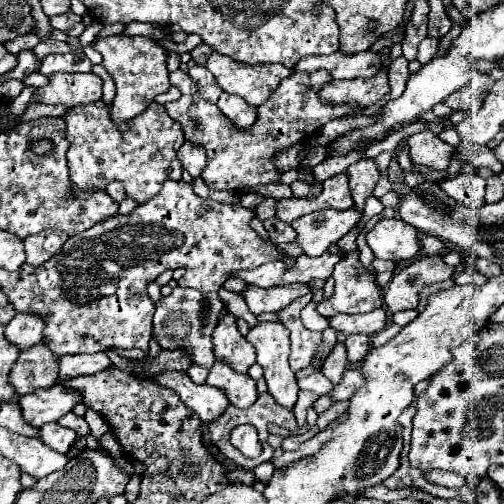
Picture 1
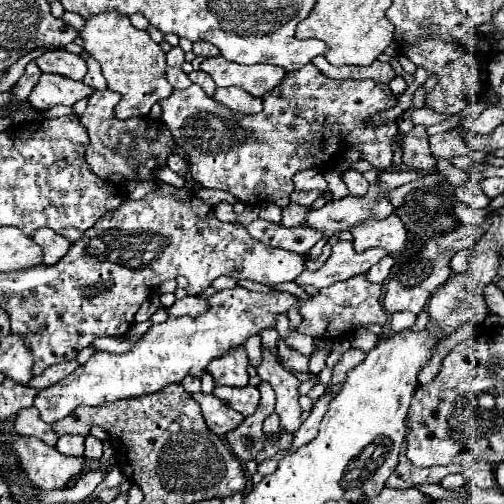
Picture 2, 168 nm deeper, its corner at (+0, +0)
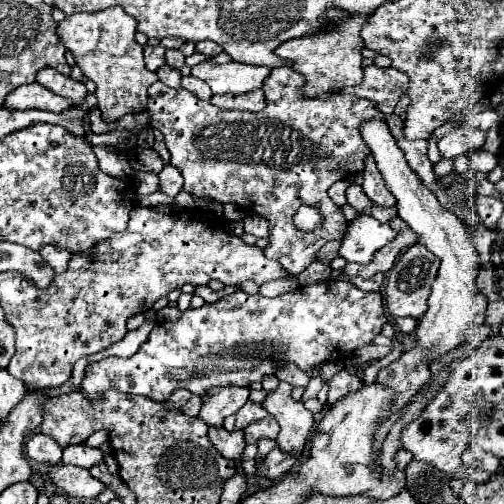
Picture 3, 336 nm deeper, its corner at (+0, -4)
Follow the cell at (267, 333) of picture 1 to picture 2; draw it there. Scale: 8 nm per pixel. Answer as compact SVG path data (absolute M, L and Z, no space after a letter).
M264 350L264 358L262 358L262 364L258 366L258 376L268 382L272 386L272 390L276 392L276 414L280 416L280 426L294 434L298 430L298 426L302 424L300 420L300 414L302 414L302 408L298 406L298 386L300 386L300 380L294 378L288 370L284 370L278 362L278 358Z

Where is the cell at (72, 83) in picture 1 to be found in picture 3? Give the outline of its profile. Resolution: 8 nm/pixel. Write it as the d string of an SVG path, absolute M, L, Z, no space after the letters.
M38 82L20 86L4 102L4 106L10 108L10 110L30 110L30 108L36 108L36 110L50 110L50 112L64 112L64 110L70 108L70 104L72 102L68 98L64 98L60 94L54 94L52 90L44 88Z

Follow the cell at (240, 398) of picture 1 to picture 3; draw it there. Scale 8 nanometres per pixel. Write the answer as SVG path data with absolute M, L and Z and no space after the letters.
M248 400L248 402L246 402L246 404L244 404L244 406L234 414L234 416L226 418L224 428L226 428L226 430L242 430L242 428L244 428L244 426L248 426L250 422L262 420L266 414L268 414L268 412L264 410L264 406L262 406L262 404Z

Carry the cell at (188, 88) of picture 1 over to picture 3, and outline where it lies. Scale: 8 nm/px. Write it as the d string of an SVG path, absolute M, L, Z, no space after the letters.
M160 66L158 70L156 70L156 74L158 74L158 78L166 84L166 86L172 86L172 88L176 88L176 86L180 86L180 80L182 80L182 72L180 70L174 70L174 68L170 68L170 66Z

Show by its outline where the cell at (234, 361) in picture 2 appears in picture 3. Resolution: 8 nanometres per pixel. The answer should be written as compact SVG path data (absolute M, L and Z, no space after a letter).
M220 386L210 388L206 392L202 410L198 418L202 418L208 426L222 426L224 418L238 412L250 396L250 390L244 386Z

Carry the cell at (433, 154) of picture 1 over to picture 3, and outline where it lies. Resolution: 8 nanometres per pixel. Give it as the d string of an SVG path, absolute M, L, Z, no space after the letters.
M456 128L438 142L438 150L444 158L456 158L460 154L472 152L484 144L484 132L472 132L470 128Z

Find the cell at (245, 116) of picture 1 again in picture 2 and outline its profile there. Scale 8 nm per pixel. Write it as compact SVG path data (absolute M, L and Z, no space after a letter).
M218 88L214 100L226 104L234 112L242 112L242 114L262 112L262 98L254 98L252 94L246 94L246 90L242 88Z

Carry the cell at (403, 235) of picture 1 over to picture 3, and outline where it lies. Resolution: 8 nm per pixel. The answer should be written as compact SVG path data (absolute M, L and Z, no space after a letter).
M358 216L350 222L338 254L348 262L368 264L374 252L384 248L396 236L398 232L390 224L382 224L372 216Z

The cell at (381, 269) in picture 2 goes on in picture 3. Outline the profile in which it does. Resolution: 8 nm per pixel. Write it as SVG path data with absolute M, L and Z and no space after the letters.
M380 272L380 274L374 274L374 276L368 278L368 280L362 280L362 278L342 278L342 280L350 280L350 282L354 282L360 290L378 292L378 290L382 288L382 284L384 284L384 274L382 274L382 272Z

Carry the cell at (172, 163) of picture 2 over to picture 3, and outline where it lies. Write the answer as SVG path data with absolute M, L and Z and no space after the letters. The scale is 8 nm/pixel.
M166 164L164 170L158 174L158 178L160 178L160 190L162 190L164 194L172 196L172 198L174 198L174 196L182 190L182 186L184 186L184 182L182 182L182 172L180 172L176 166L172 166L172 164Z

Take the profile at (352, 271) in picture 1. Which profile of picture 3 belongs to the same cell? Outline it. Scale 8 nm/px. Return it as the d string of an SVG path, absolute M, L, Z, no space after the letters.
M330 280L312 286L300 286L296 292L286 292L276 298L264 298L260 294L246 294L234 292L228 294L212 304L204 304L196 310L184 310L182 318L176 322L156 324L148 336L148 340L140 346L140 350L132 358L118 358L110 356L100 362L90 362L86 366L86 374L82 378L80 392L86 394L88 402L98 402L104 394L114 388L118 392L140 394L152 398L156 402L164 402L172 396L176 388L188 388L192 394L204 396L206 390L214 386L250 386L252 382L260 382L264 374L272 374L274 366L272 360L294 356L294 362L308 370L318 362L328 362L340 356L350 354L354 348L364 344L372 344L372 338L382 330L388 322L380 292L362 292L352 282L344 280Z

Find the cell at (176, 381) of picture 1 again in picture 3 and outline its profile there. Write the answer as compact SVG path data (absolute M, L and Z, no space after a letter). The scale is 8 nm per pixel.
M210 426L210 432L208 432L208 438L210 442L216 446L216 450L220 450L222 456L230 458L230 460L238 460L242 450L244 450L244 432L242 430L224 430L222 426Z

